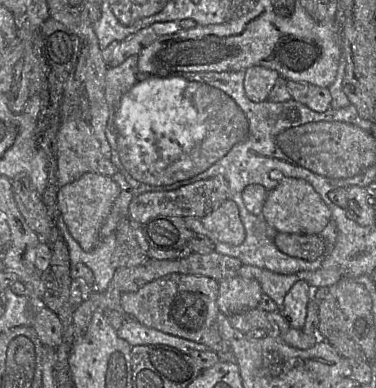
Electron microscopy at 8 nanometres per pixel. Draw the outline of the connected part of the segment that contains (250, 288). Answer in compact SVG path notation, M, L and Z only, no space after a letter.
M239 275L219 282L218 308L225 315L232 315L259 306L264 292L255 279Z

